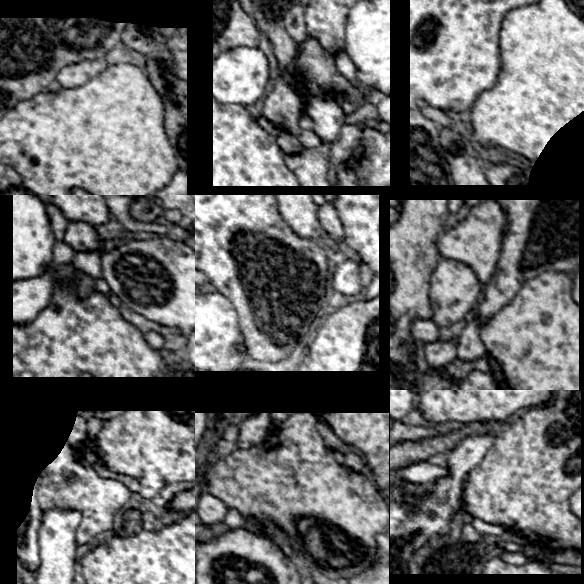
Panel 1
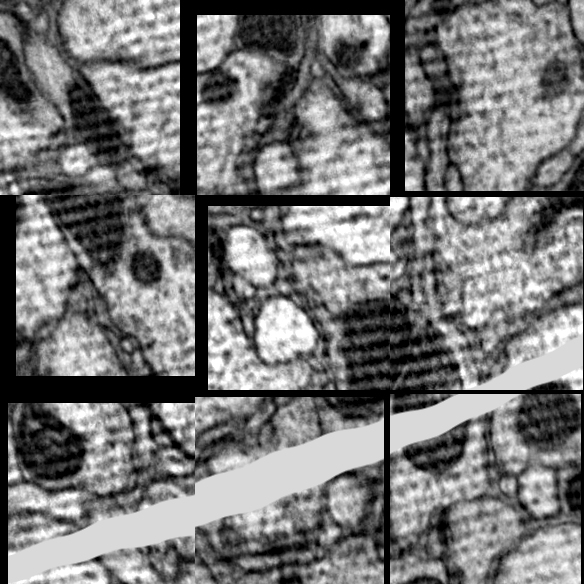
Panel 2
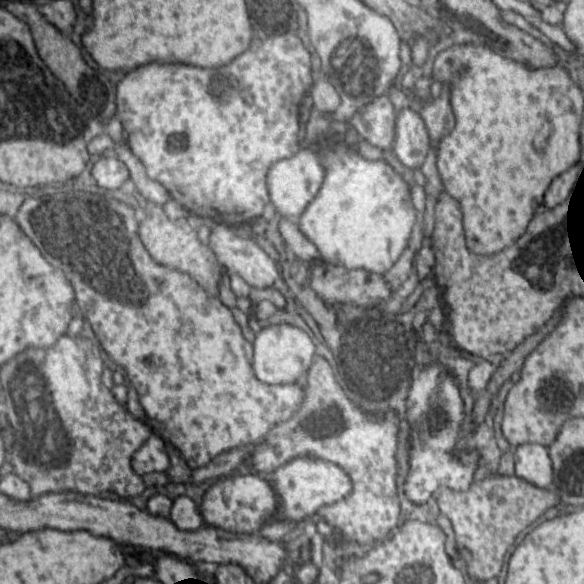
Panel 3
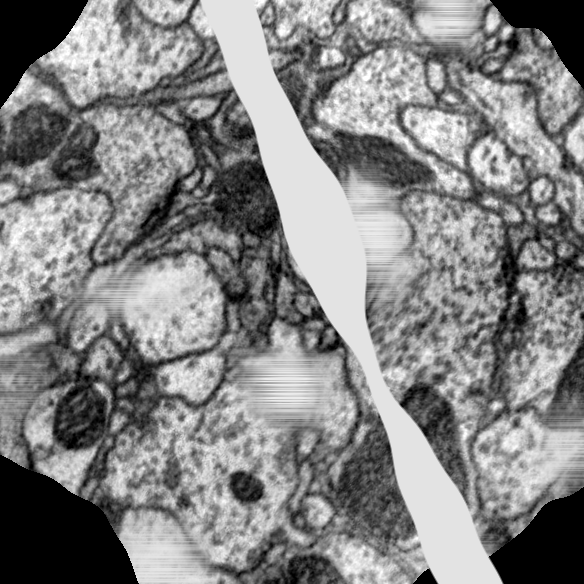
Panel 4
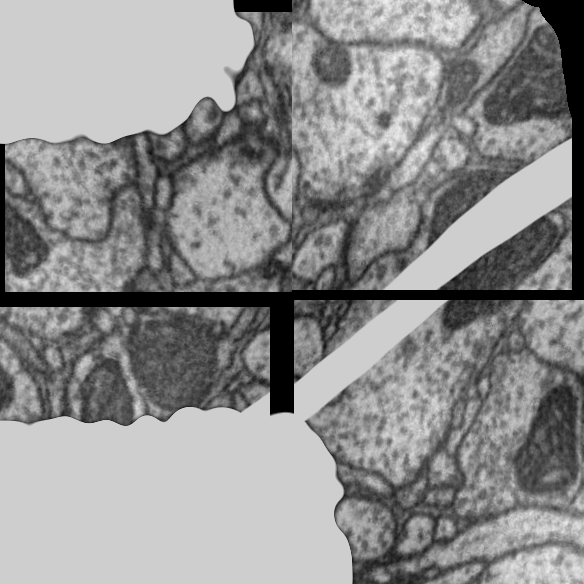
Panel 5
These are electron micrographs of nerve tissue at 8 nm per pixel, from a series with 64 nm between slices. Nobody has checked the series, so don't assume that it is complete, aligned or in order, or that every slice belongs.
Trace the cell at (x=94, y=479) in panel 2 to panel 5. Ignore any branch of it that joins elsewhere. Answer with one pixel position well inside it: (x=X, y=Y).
(x=526, y=445)

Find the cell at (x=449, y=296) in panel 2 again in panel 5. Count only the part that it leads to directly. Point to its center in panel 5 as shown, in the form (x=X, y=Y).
(x=104, y=324)

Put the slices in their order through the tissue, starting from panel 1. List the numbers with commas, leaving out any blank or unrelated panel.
1, 4, 3, 5, 2

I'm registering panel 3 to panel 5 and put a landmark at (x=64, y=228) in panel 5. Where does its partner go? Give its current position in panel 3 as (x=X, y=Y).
(x=502, y=242)

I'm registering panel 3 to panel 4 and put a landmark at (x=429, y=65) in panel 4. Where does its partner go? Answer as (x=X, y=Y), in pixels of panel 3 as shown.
(x=349, y=546)

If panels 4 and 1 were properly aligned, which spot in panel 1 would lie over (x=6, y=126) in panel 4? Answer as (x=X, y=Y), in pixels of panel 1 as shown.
(x=35, y=23)

